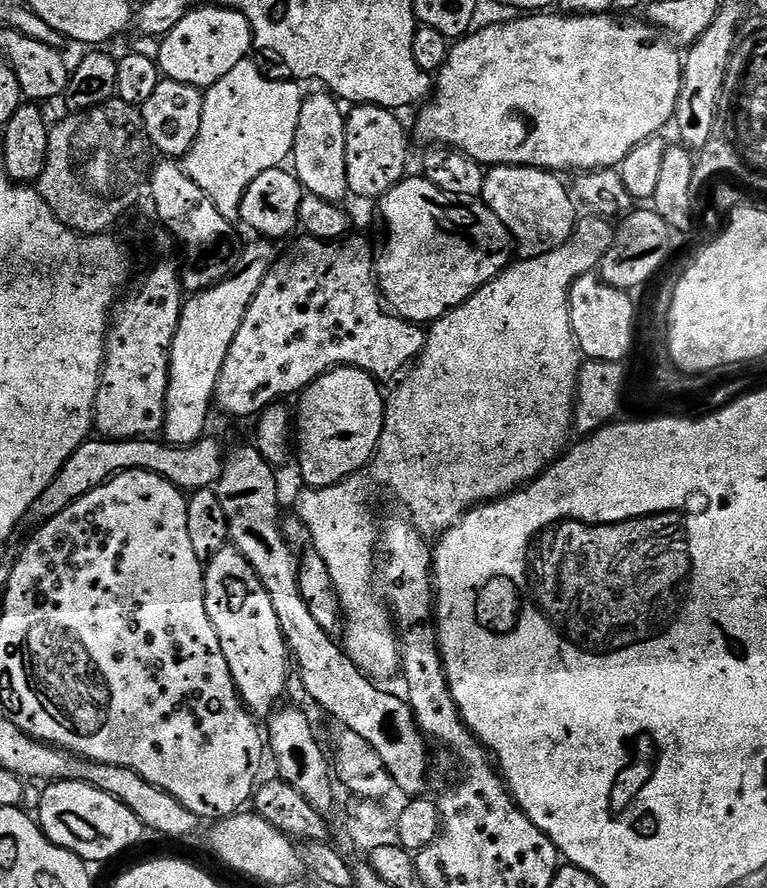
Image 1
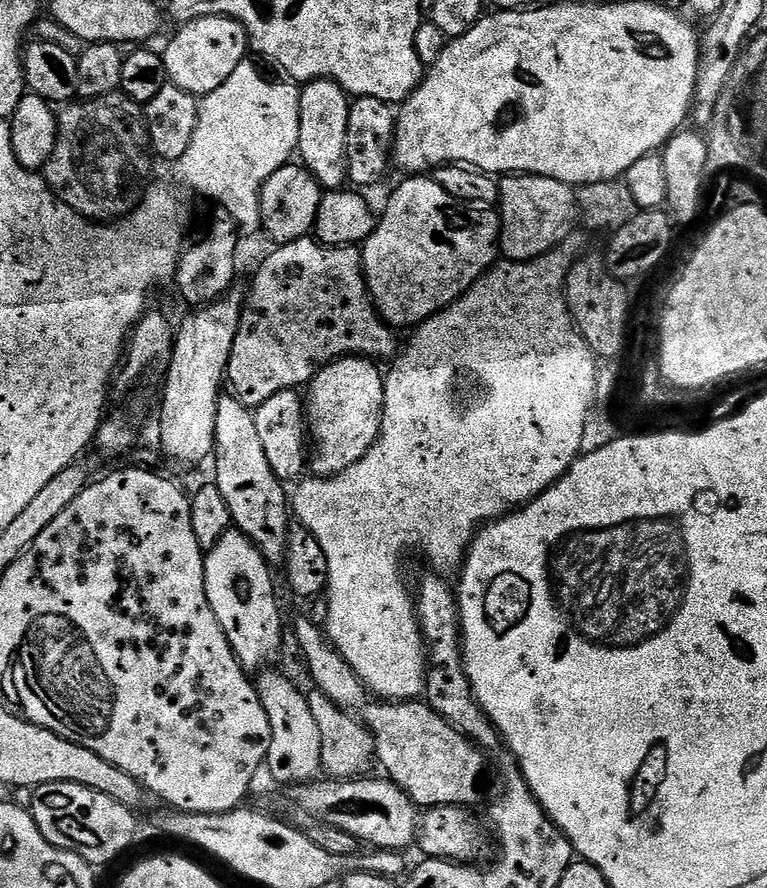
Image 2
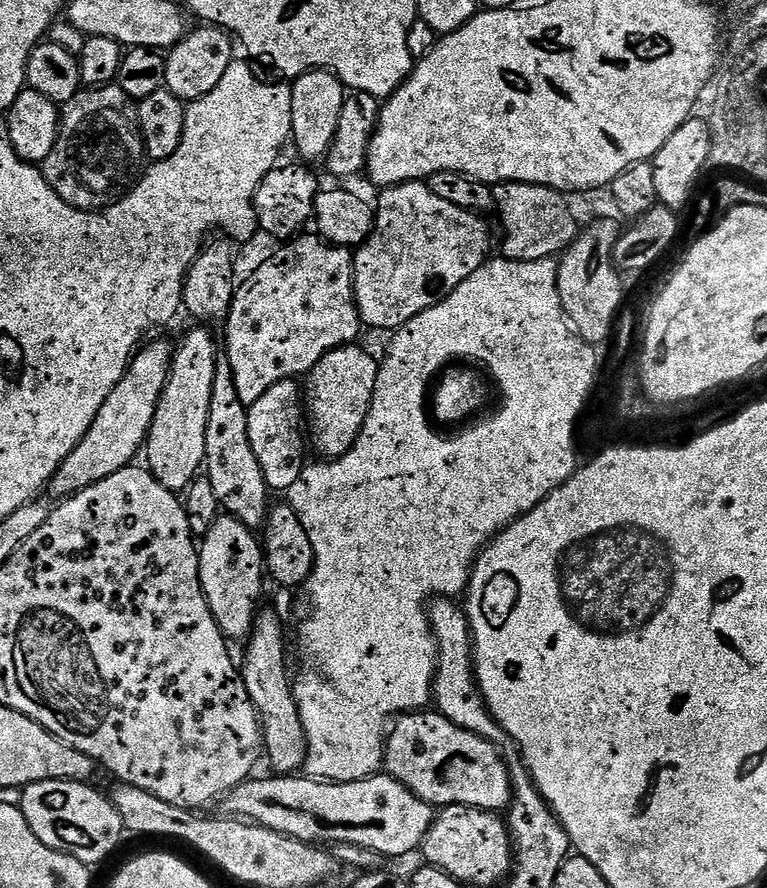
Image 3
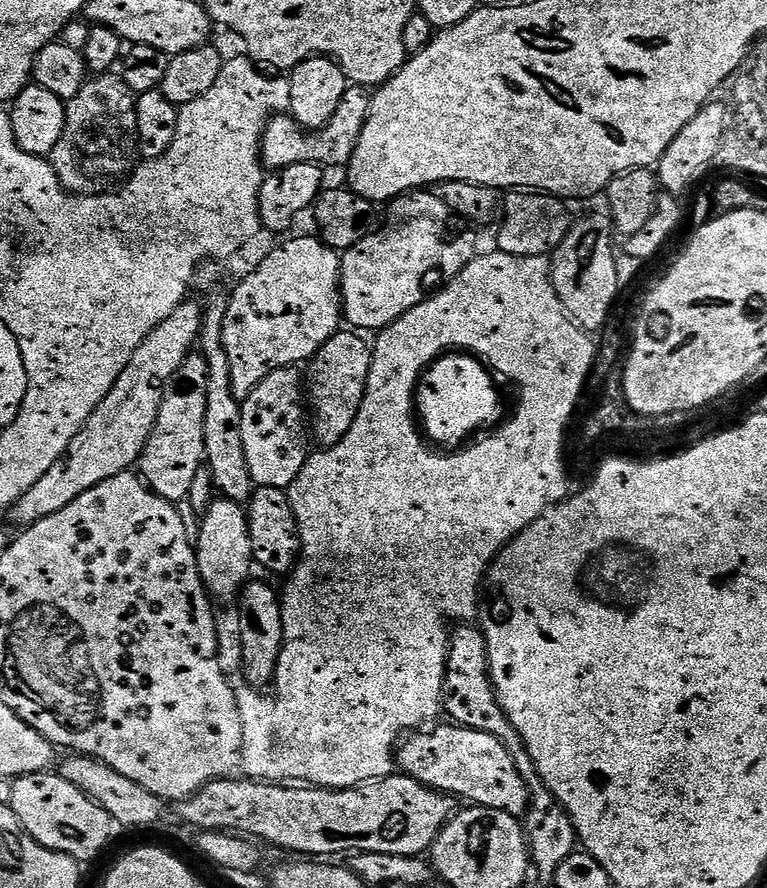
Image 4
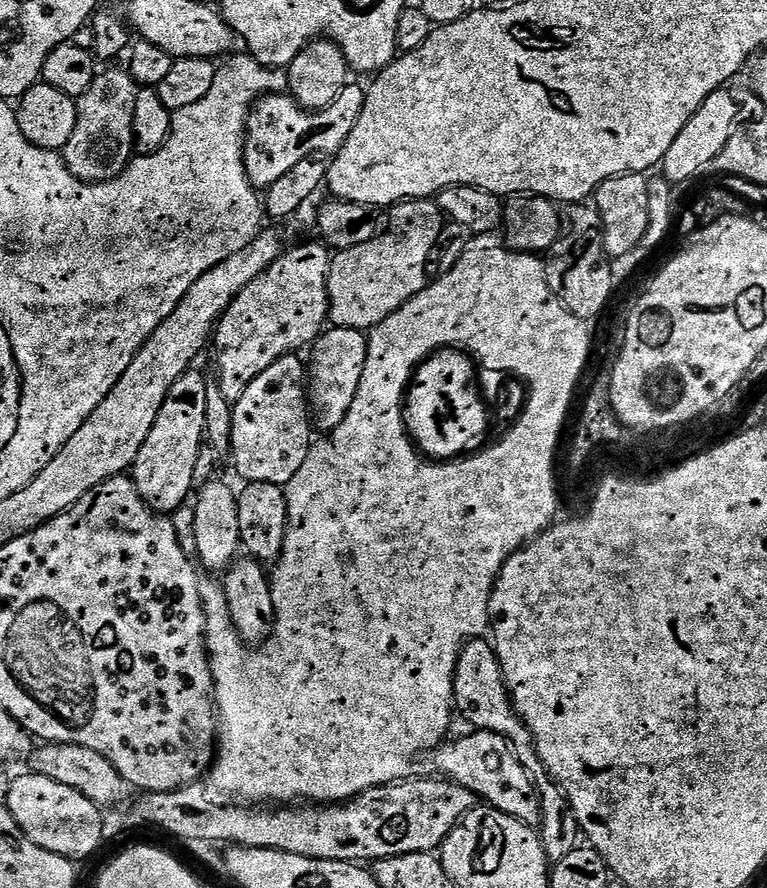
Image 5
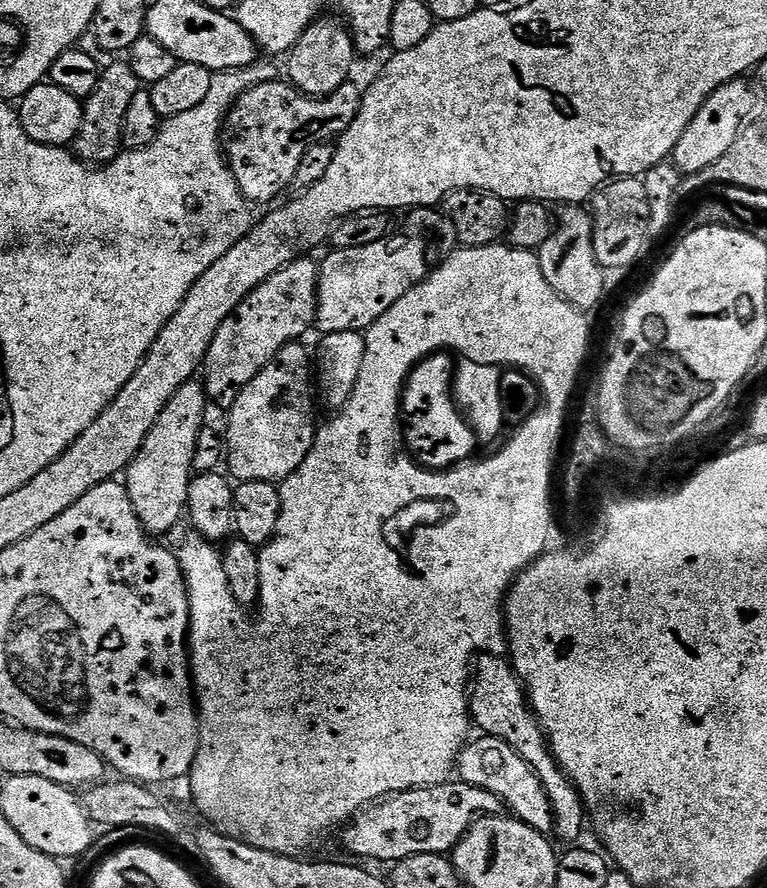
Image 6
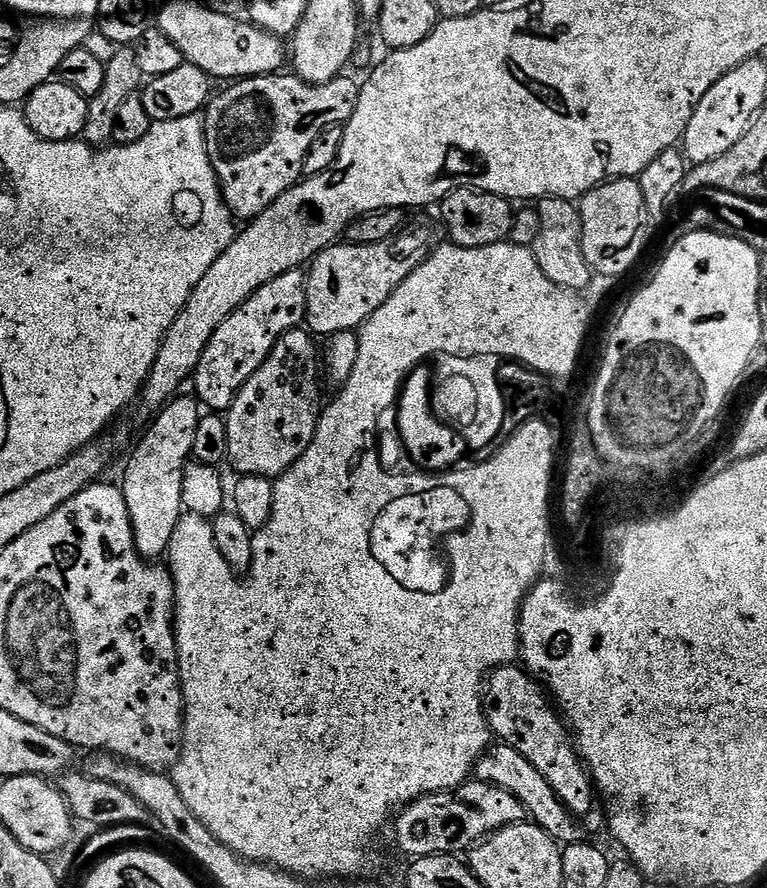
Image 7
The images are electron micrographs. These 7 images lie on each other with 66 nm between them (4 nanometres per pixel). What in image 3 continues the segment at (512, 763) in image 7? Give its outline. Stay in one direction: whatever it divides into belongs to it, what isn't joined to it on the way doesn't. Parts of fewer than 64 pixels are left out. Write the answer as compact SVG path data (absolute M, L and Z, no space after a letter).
M436 710L409 712L391 725L384 746L384 768L387 775L433 806L464 804L500 814L511 805L514 795L508 764L488 738L459 728Z

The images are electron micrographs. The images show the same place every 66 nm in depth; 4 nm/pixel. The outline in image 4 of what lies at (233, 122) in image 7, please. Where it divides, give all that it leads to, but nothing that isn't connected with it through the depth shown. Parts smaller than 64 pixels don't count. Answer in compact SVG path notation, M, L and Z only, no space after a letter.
M349 86L334 118L324 128L305 130L291 115L273 116L264 130L264 140L260 144L260 158L268 170L281 170L300 163L327 166L329 169L347 166L352 161L358 140L368 121L368 111L372 97L364 86Z

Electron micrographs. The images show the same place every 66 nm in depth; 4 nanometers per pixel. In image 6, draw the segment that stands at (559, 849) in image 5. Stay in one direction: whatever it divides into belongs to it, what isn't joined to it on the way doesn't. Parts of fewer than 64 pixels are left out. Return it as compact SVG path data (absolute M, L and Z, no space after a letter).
M484 654L475 661L474 675L470 680L470 715L473 725L477 729L481 728L479 730L481 733L497 736L500 740L507 742L538 774L542 786L550 798L555 835L560 835L564 840L578 839L584 832L584 824L586 828L584 801L580 799L579 790L572 785L568 775L560 769L556 759L553 758L548 746L548 737L544 735L544 729L540 727L540 722L536 719L536 713L533 712L531 704L528 703L526 689L521 684L520 677L516 675L515 668L512 667L511 663L503 655Z

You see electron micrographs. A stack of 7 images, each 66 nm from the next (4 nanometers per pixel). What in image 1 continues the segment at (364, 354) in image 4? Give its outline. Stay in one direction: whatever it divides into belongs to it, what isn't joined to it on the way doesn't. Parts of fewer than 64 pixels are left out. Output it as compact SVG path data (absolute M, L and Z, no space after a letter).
M341 366L332 369L331 372L325 372L323 376L319 376L317 380L299 393L298 401L300 400L300 409L295 409L294 412L294 440L295 443L300 443L300 476L305 480L305 485L308 488L325 488L326 486L334 486L341 484L342 481L348 479L349 476L355 476L361 470L367 469L373 456L376 455L376 447L382 438L382 430L384 429L384 405L386 403L385 393L380 393L377 377L372 376L366 370L354 368L351 366Z

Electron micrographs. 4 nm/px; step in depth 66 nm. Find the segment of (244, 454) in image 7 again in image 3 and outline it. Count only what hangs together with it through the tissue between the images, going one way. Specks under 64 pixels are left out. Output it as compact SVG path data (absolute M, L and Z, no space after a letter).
M291 379L270 386L270 390L266 390L266 394L262 394L262 398L258 398L258 402L247 409L250 446L253 447L254 457L258 460L265 482L273 493L287 493L288 488L298 482L306 467L306 404L302 399L301 385L299 388L296 384L299 383Z

